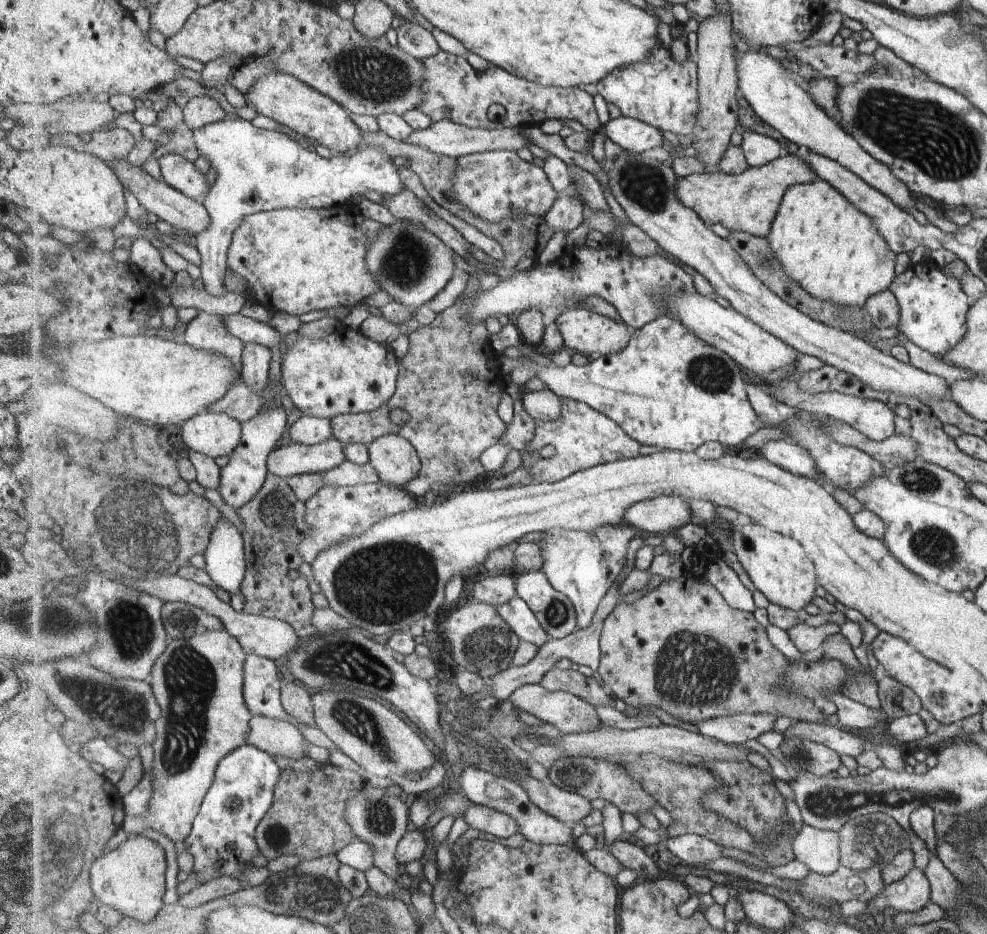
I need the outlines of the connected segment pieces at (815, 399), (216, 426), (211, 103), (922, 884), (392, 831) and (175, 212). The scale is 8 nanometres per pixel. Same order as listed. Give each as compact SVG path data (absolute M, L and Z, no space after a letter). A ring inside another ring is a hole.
M787 384L783 387L783 392L777 394L775 390L775 398L781 400L787 406L792 406L799 411L809 411L814 415L825 415L835 422L839 421L847 423L872 438L876 441L882 441L889 439L894 432L894 411L890 409L886 404L879 402L875 399L866 399L858 396L846 395L840 392L822 392L816 395L809 394L804 390L801 390L791 384Z
M207 410L183 424L181 436L189 449L217 458L229 456L242 441L242 422L230 414Z
M200 95L189 99L184 106L184 122L193 130L225 119L227 112L221 104L209 96Z
M913 867L901 880L892 882L884 887L869 904L869 916L872 918L878 913L882 913L885 908L893 908L895 912L912 913L921 910L927 903L930 902L930 886L927 877Z
M370 784L348 801L345 820L351 824L357 840L371 843L375 850L375 866L386 872L390 877L399 880L399 861L396 855L398 844L405 833L411 828L410 800L404 796L390 795L388 788L379 789Z
M126 160L113 162L113 164L123 184L130 188L131 192L147 211L154 213L160 220L195 237L210 227L211 221L208 210L201 201L188 197L184 192L172 187L165 180L164 182L155 180L141 167L133 166Z

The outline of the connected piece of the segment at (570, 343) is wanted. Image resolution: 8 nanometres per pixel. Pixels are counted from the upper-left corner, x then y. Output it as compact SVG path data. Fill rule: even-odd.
M586 307L567 308L555 320L564 336L566 349L570 352L581 352L588 357L589 354L614 355L627 348L631 336L627 324L622 320L615 322L609 316L603 316L589 311Z

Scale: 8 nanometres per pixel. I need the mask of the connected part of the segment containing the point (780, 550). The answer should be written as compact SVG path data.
M755 522L731 525L729 531L738 561L754 586L772 603L800 611L815 598L815 590L817 590L815 563L805 554L805 548L796 538Z

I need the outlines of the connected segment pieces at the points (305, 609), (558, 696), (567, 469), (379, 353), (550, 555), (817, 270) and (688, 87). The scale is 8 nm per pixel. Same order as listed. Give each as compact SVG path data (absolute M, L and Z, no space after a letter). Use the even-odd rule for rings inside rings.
M269 472L258 495L235 509L235 513L243 524L241 536L247 552L247 572L242 586L246 598L244 611L288 622L302 641L317 637L319 630L313 621L316 609L309 590L311 580L299 572L305 561L299 545L310 536L312 528L306 521L307 504L299 500L286 479Z
M539 683L534 685L525 685L518 688L509 698L517 715L520 712L527 712L544 723L551 723L565 734L587 732L603 726L597 716L597 710L592 704L581 700L574 694L564 691L548 691Z
M562 397L560 417L555 420L537 422L535 436L528 444L529 449L521 452L521 467L524 467L533 477L531 482L557 483L579 471L605 463L636 459L641 454L641 445L610 416L593 408L585 401ZM549 444L555 448L555 454L550 459L543 459L539 449Z
M344 324L326 337L298 334L293 345L283 346L281 379L287 395L303 415L332 419L342 414L373 412L398 390L399 359L388 345L366 337Z
M626 523L603 525L591 532L557 528L544 533L542 539L537 543L541 547L544 560L542 571L559 592L565 593L573 601L579 629L587 628L592 623L603 598L615 582L618 582L619 574L623 574L623 570L628 564L630 542L637 537L637 529L637 527Z
M821 178L789 188L775 217L769 242L784 269L808 293L848 307L865 308L872 296L887 290L894 280L895 253L875 228L874 220L857 208L830 182Z
M663 45L655 47L645 60L619 67L597 84L597 91L617 106L621 114L679 136L695 134L700 113L698 88L698 64L688 58L683 63L675 62Z

